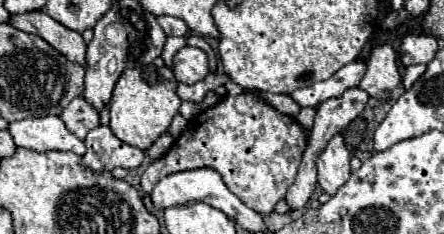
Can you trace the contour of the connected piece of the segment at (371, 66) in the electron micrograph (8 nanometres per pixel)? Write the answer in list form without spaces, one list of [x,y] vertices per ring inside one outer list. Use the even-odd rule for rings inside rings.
[[[375,46],[367,58],[367,72],[363,80],[359,82],[359,88],[363,88],[373,98],[387,98],[401,82],[397,52],[389,46]]]

